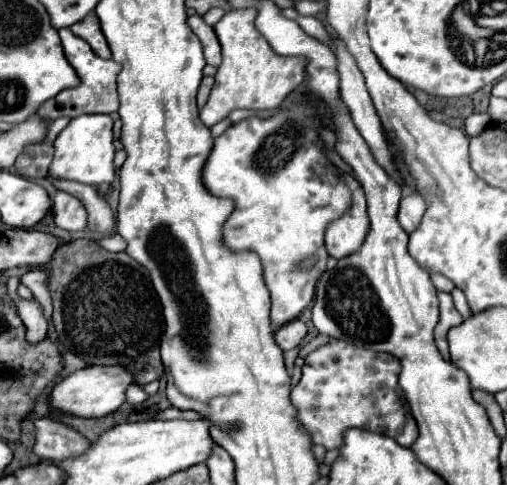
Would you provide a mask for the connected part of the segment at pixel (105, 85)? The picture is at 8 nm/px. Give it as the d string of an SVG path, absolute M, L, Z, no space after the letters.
M61 28L59 30L61 36L61 44L65 50L65 58L69 60L69 64L75 68L77 76L81 78L81 82L75 88L65 88L61 90L55 98L47 100L37 114L41 114L47 120L57 120L61 116L81 116L81 114L113 114L119 108L119 98L117 98L117 84L115 78L119 74L119 64L115 60L103 60L99 58L91 46L83 40L79 40L69 28Z

